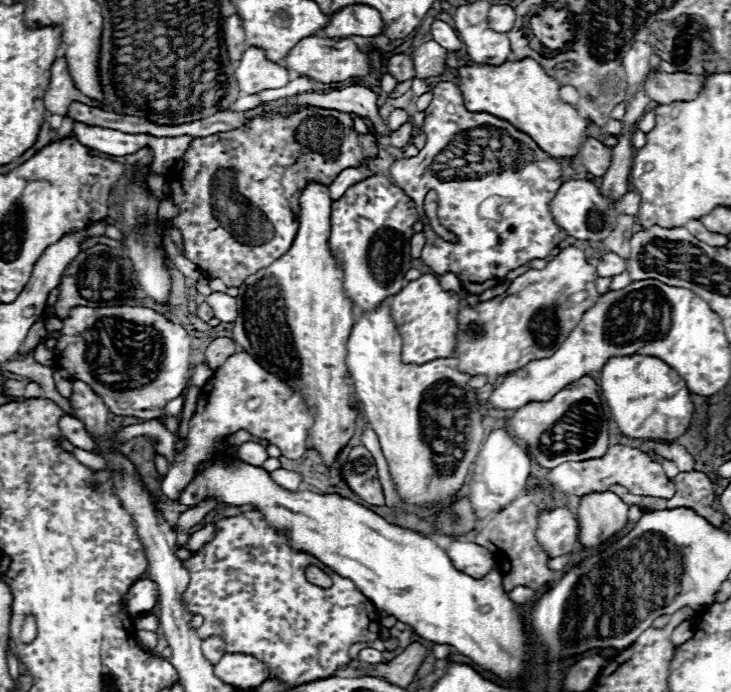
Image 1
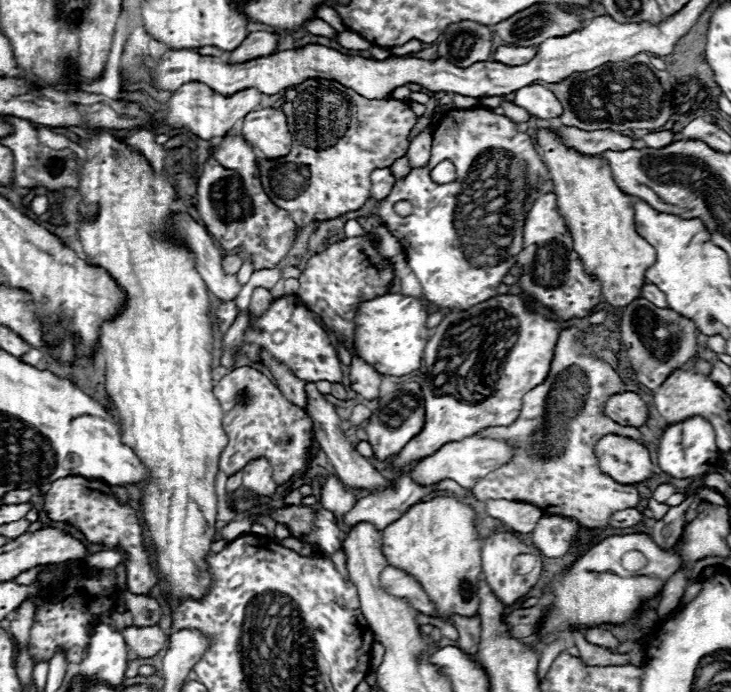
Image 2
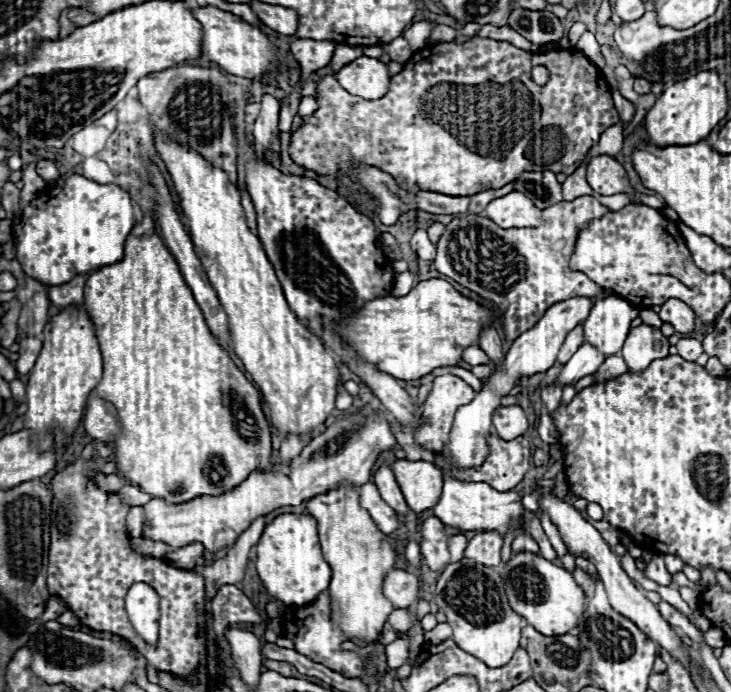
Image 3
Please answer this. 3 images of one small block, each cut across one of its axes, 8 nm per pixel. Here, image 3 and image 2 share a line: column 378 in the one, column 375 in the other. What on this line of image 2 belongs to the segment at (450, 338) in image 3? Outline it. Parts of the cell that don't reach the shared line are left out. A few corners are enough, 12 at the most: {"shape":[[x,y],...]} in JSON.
{"shape":[[410,296],[366,300],[354,350],[380,374],[420,368],[428,312]]}

